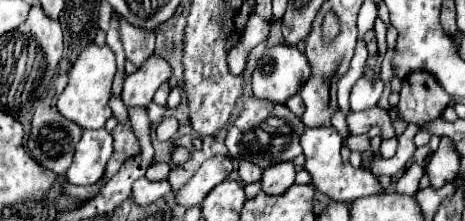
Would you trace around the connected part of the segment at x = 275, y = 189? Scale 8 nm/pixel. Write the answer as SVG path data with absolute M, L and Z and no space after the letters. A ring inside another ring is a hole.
M292 161L272 165L262 173L262 179L260 179L262 191L268 195L282 195L294 183L294 175L296 171Z

